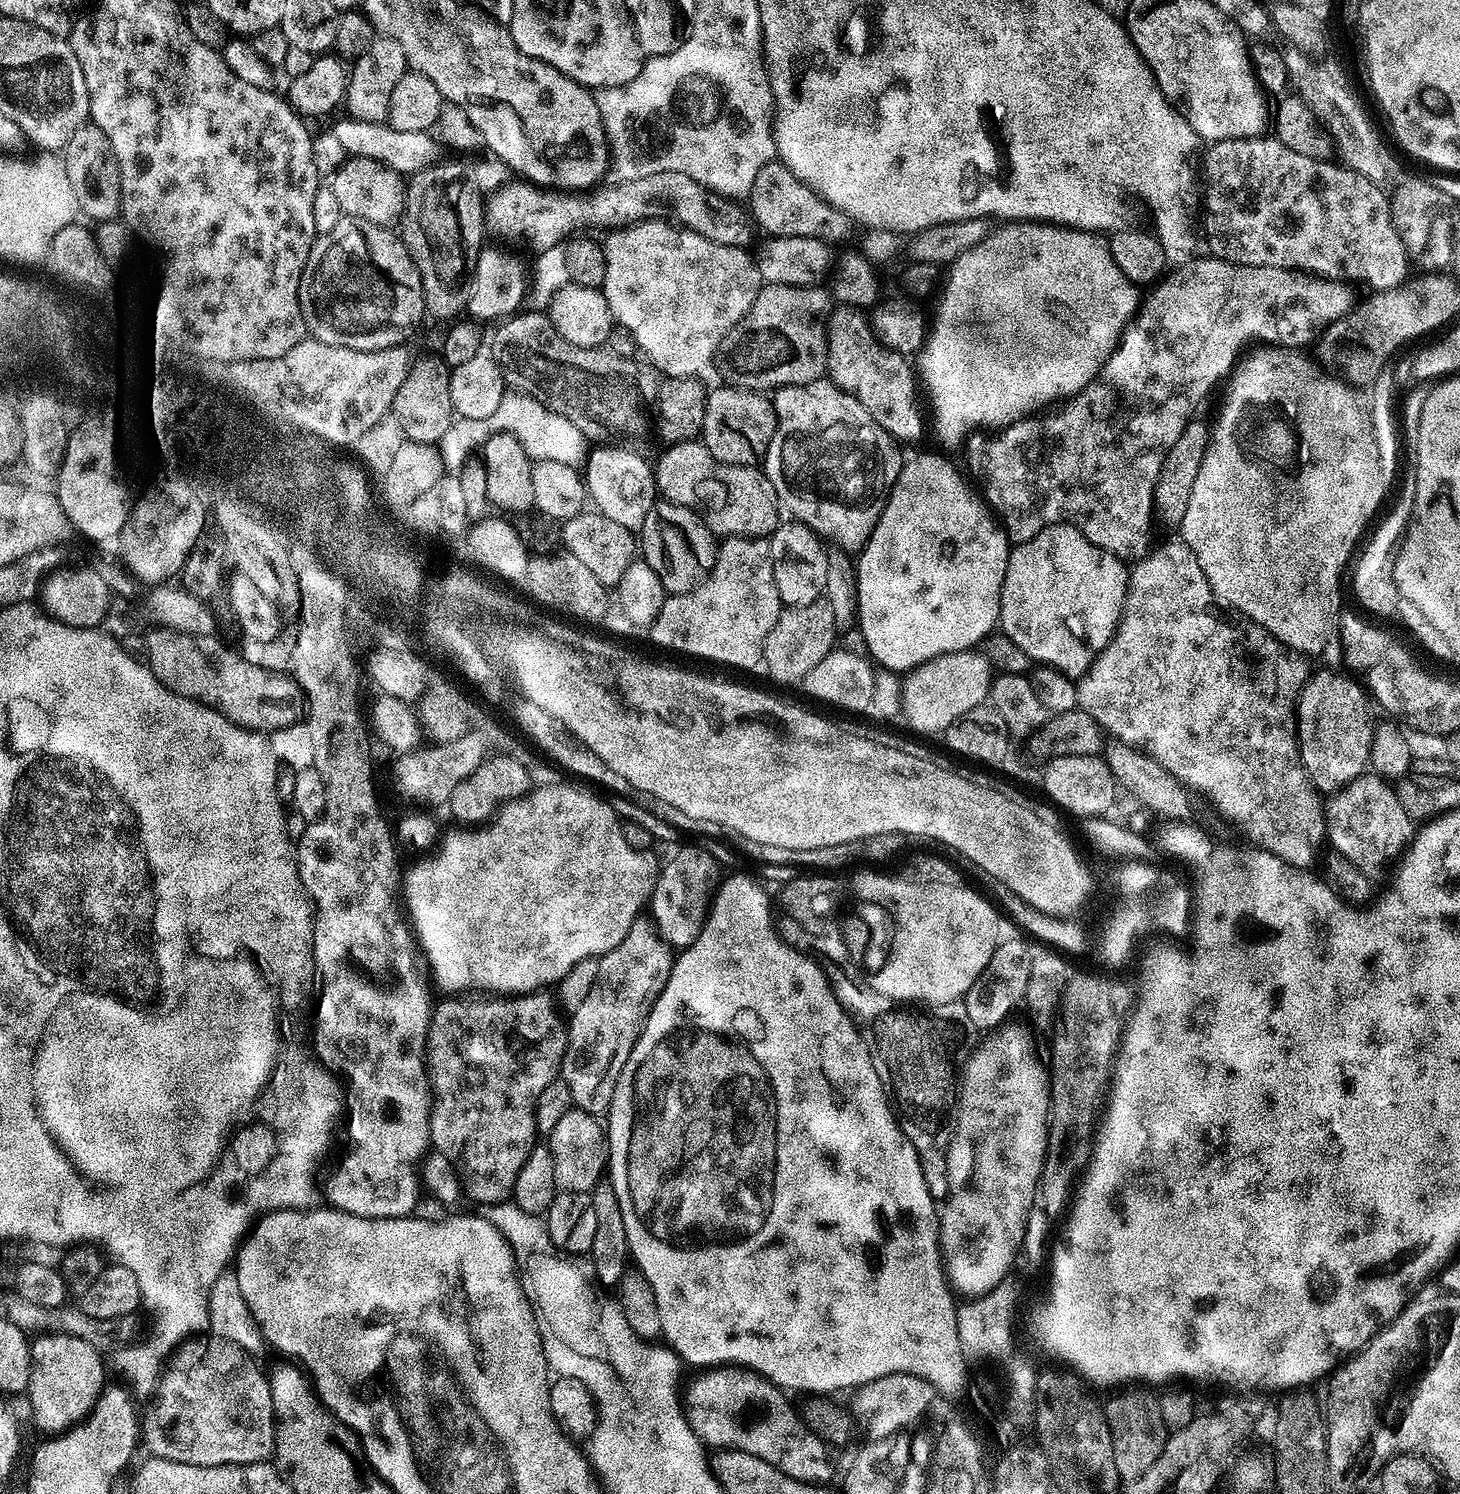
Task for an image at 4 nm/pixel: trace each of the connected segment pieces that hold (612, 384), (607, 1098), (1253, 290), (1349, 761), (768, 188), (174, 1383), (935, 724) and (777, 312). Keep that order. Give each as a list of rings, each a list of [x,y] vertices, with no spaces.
[[[521,310],[497,323],[495,328],[490,353],[500,366],[505,385],[509,389],[533,396],[539,404],[546,405],[550,411],[562,414],[575,424],[583,425],[584,420],[589,420],[592,424],[601,424],[624,436],[644,436],[649,428],[664,446],[691,440],[703,429],[705,397],[702,392],[700,396],[699,379],[665,376],[663,372],[636,360],[618,358],[618,354],[614,354],[607,346],[574,346],[558,334],[551,315],[540,310]]]
[[[641,918],[636,920],[634,926],[630,928],[628,937],[618,942],[614,950],[599,957],[599,962],[600,973],[595,986],[590,990],[590,994],[586,994],[586,1002],[582,1002],[582,1006],[578,1006],[571,1013],[568,1049],[564,1055],[562,1069],[562,1079],[566,1082],[573,1105],[597,1118],[603,1117],[612,1107],[614,1090],[622,1066],[626,1066],[626,1058],[630,1058],[630,1050],[634,1050],[634,1042],[638,1042],[646,1026],[646,1018],[654,1002],[658,1002],[670,978],[674,958],[660,937],[656,935],[656,926],[651,919]]]
[[[1197,255],[1173,267],[1151,289],[1153,292],[1121,332],[1119,344],[1099,374],[1083,390],[1067,397],[1061,408],[1026,416],[995,434],[973,431],[962,444],[967,475],[978,488],[980,483],[979,491],[998,517],[1009,545],[1030,542],[1030,538],[1052,524],[1069,524],[1094,546],[1122,561],[1139,562],[1150,555],[1154,548],[1152,512],[1154,516],[1156,483],[1164,459],[1182,430],[1199,413],[1196,411],[1200,403],[1228,375],[1233,375],[1242,356],[1240,351],[1251,340],[1280,350],[1303,349],[1303,344],[1312,339],[1313,343],[1325,328],[1344,315],[1346,305],[1340,289],[1343,287],[1332,282],[1307,284],[1304,280],[1307,279],[1303,275],[1284,268],[1241,268],[1215,256]]]
[[[1313,671],[1296,701],[1296,747],[1300,749],[1300,764],[1306,770],[1312,787],[1321,794],[1341,792],[1350,782],[1365,775],[1372,758],[1374,737],[1378,732],[1377,725],[1372,725],[1373,705],[1369,693],[1359,683],[1356,685],[1351,675],[1348,676]]]
[[[779,162],[764,164],[762,170],[758,170],[758,178],[754,178],[754,186],[746,198],[746,204],[755,227],[759,231],[761,228],[769,232],[767,235],[772,238],[818,238],[823,244],[836,246],[854,228],[847,214],[827,204],[818,193],[810,190],[810,186],[802,183],[786,165]]]
[[[213,1339],[211,1341],[212,1345],[209,1346],[208,1349],[205,1350],[204,1352],[204,1357],[201,1358],[200,1361],[197,1362],[197,1364],[192,1364],[189,1366],[189,1368],[176,1368],[173,1370],[173,1372],[168,1372],[165,1371],[163,1373],[164,1376],[164,1381],[163,1376],[162,1379],[159,1381],[160,1384],[160,1397],[157,1398],[156,1400],[156,1405],[153,1406],[152,1409],[149,1410],[148,1413],[143,1413],[142,1416],[142,1444],[143,1447],[148,1447],[153,1457],[159,1458],[161,1460],[169,1460],[170,1462],[182,1462],[183,1464],[189,1464],[190,1466],[202,1466],[206,1468],[230,1468],[233,1466],[243,1466],[246,1464],[263,1464],[265,1462],[271,1461],[274,1456],[274,1449],[276,1446],[276,1424],[274,1423],[274,1413],[272,1410],[272,1390],[273,1390],[273,1385],[270,1383],[269,1377],[268,1380],[266,1377],[264,1377],[264,1372],[262,1369],[259,1368],[257,1361],[253,1359],[253,1357],[249,1356],[246,1350],[242,1348],[242,1346],[235,1345],[234,1342],[230,1341],[224,1341],[224,1340],[219,1340],[219,1339]]]
[[[980,650],[951,652],[909,673],[902,682],[902,706],[908,724],[916,732],[942,734],[958,718],[970,714],[989,699],[994,669]]]
[[[765,283],[760,289],[758,298],[754,298],[754,306],[750,306],[748,313],[734,325],[726,341],[726,352],[728,348],[728,368],[732,371],[733,378],[736,379],[733,381],[741,388],[751,388],[753,392],[764,394],[769,390],[783,388],[785,384],[809,384],[812,380],[821,379],[825,375],[828,367],[828,326],[826,321],[831,316],[833,307],[834,297],[827,287],[813,286],[803,288],[802,286]]]

